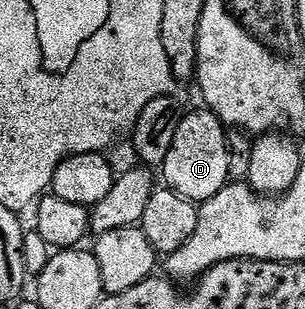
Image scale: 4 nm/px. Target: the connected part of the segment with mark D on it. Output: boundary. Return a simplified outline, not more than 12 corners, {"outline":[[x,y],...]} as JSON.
{"outline":[[188,111],[162,174],[199,205],[230,180],[228,131]]}

